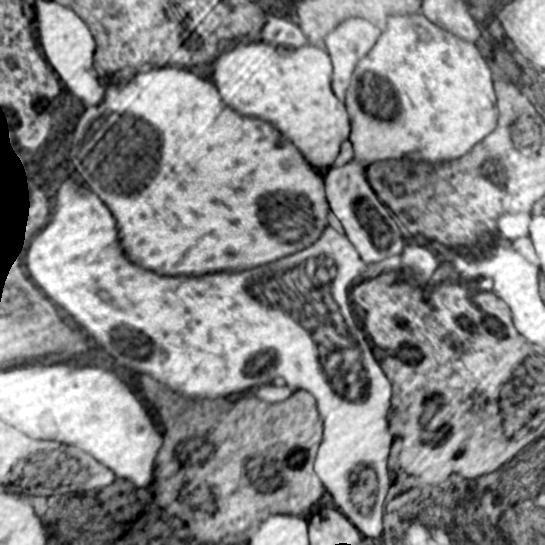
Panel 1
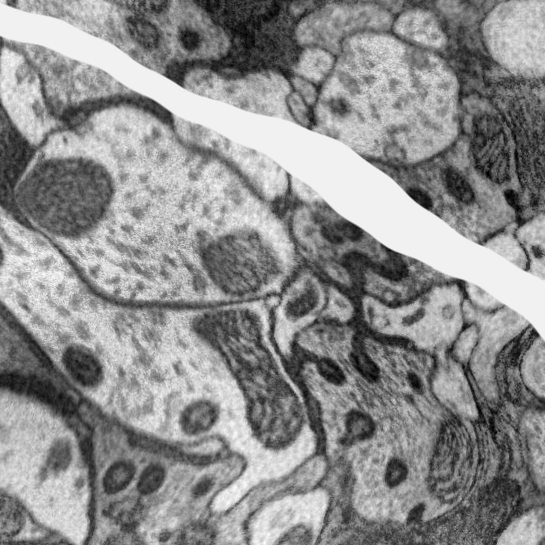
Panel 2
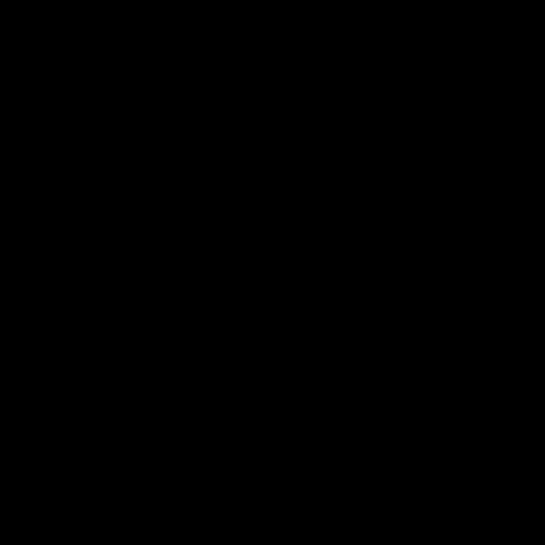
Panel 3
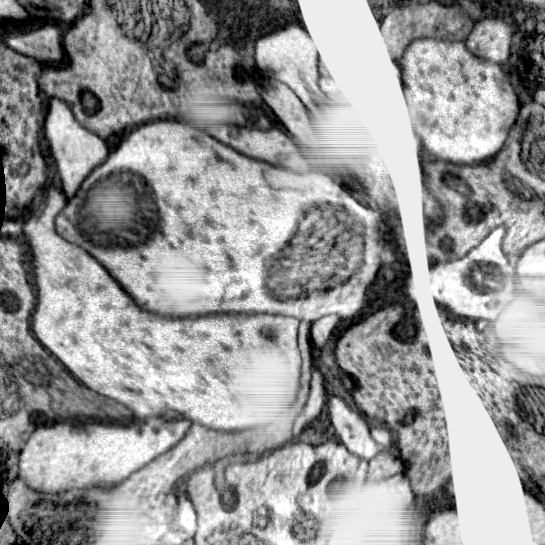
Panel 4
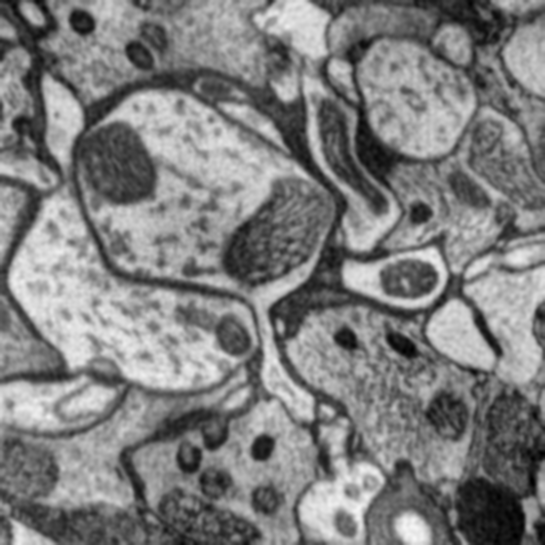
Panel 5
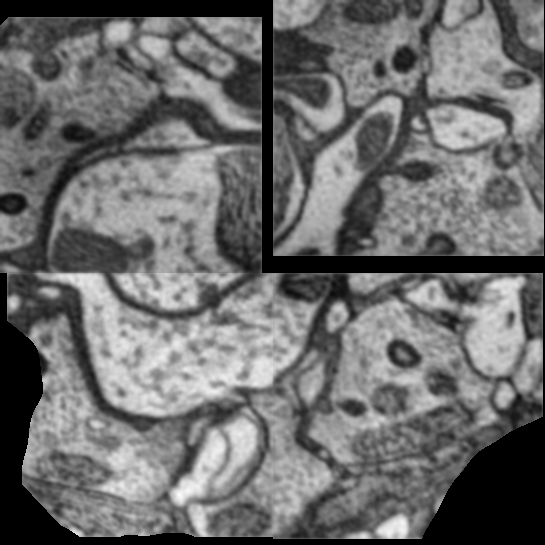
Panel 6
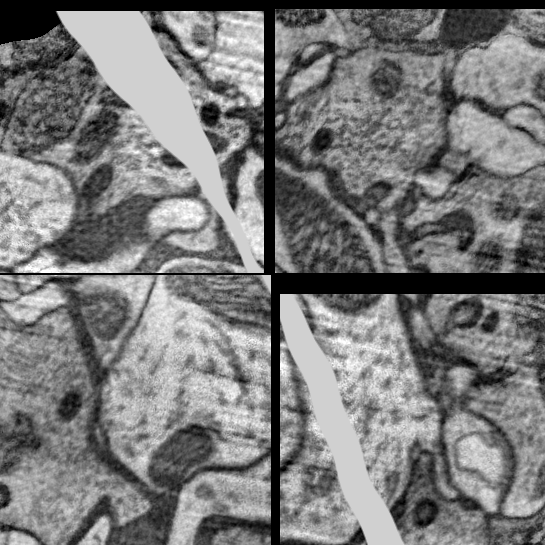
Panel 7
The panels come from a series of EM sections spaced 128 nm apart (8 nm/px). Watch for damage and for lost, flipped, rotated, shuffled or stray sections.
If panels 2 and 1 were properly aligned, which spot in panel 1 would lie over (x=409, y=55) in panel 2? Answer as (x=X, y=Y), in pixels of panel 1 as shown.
(x=446, y=38)

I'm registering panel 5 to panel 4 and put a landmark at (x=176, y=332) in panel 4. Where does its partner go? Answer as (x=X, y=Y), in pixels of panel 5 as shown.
(x=130, y=298)

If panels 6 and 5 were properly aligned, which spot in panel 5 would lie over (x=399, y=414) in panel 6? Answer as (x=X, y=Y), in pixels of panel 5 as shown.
(x=226, y=495)

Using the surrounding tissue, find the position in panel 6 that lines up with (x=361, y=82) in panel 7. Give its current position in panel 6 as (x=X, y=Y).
(x=483, y=169)

